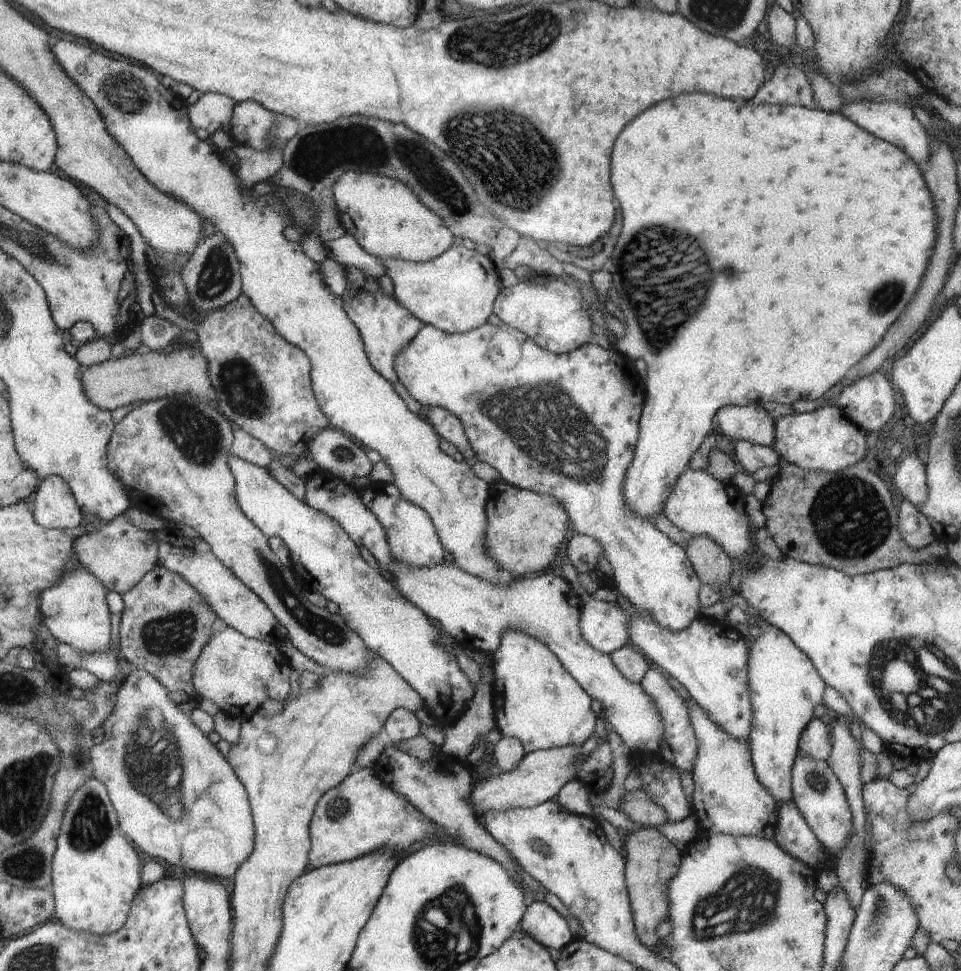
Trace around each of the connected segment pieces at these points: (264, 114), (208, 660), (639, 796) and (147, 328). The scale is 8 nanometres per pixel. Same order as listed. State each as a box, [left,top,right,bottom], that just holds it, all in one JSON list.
[[227,100,275,150],[192,624,291,719],[618,789,668,827],[142,314,186,351]]

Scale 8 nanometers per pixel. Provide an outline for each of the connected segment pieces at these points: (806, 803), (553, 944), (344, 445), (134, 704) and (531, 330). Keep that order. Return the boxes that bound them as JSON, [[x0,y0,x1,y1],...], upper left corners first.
[[791,752,851,866],[520,901,575,952],[308,426,373,483],[90,669,255,878],[493,276,593,353]]

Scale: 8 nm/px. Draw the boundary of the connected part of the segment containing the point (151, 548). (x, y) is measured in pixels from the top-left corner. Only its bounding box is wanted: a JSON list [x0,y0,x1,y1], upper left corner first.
[74,511,159,594]

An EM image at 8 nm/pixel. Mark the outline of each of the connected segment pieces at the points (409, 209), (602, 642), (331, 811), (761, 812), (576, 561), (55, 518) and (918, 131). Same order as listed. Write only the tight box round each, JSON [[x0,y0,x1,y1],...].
[[332,170,454,263],[580,596,631,655],[309,767,436,868],[686,701,778,840],[566,535,604,574],[28,475,82,529],[841,101,933,172]]

